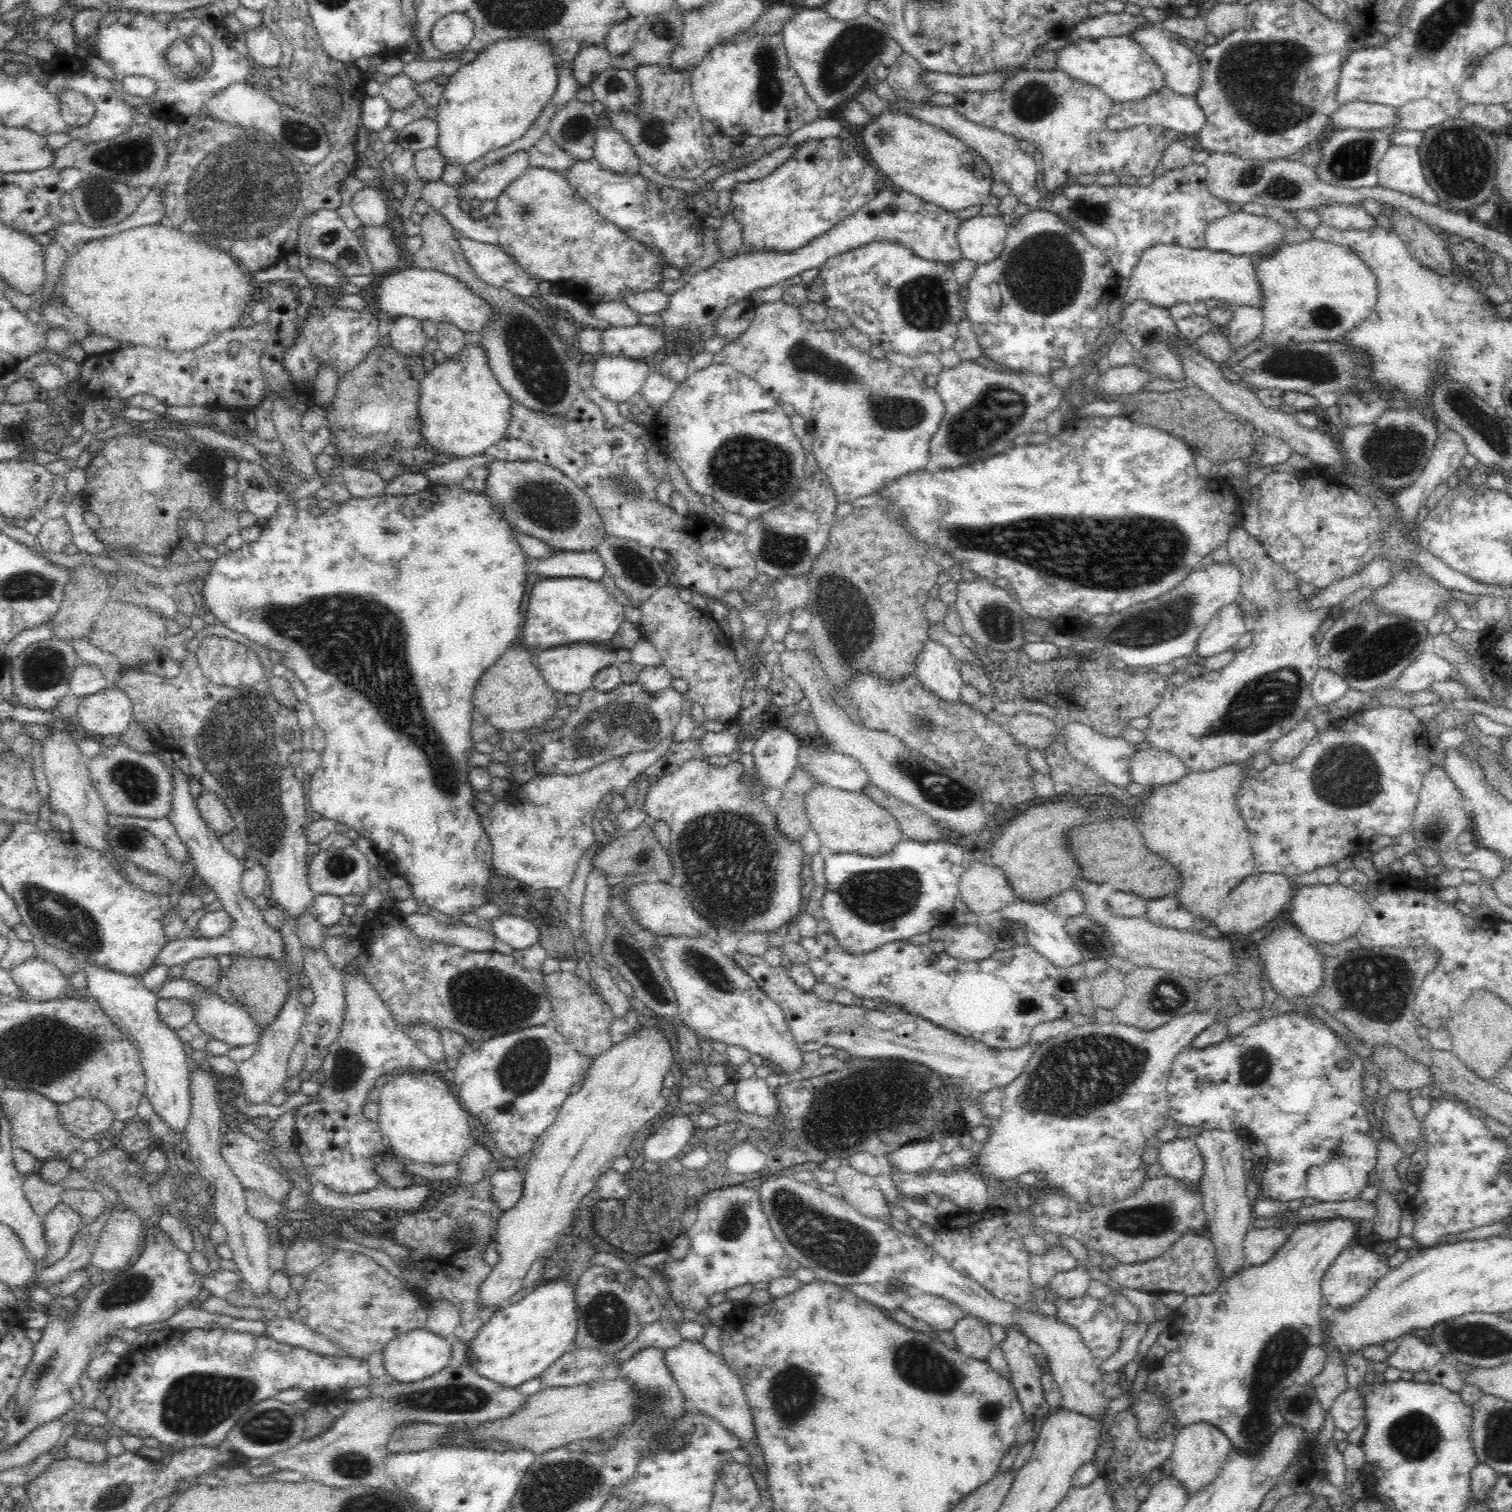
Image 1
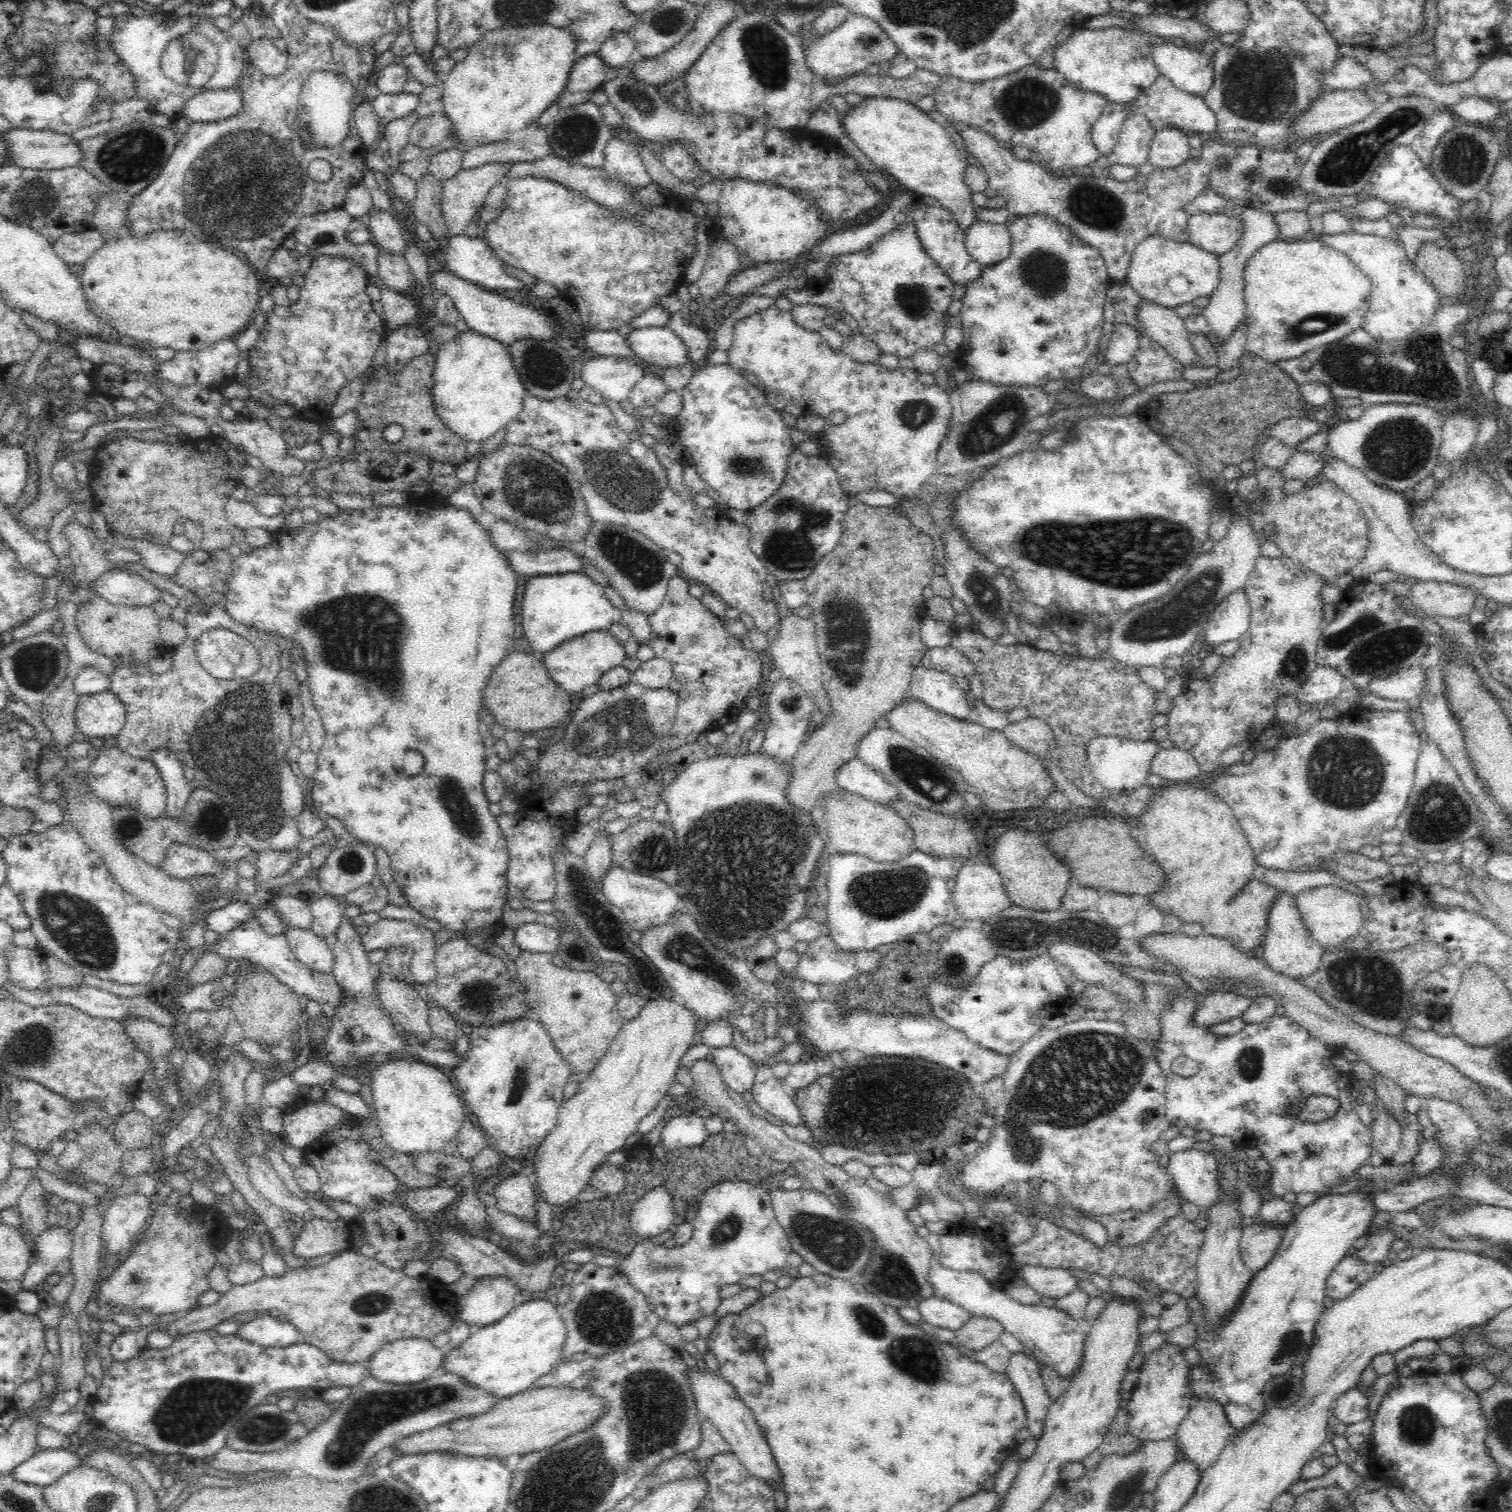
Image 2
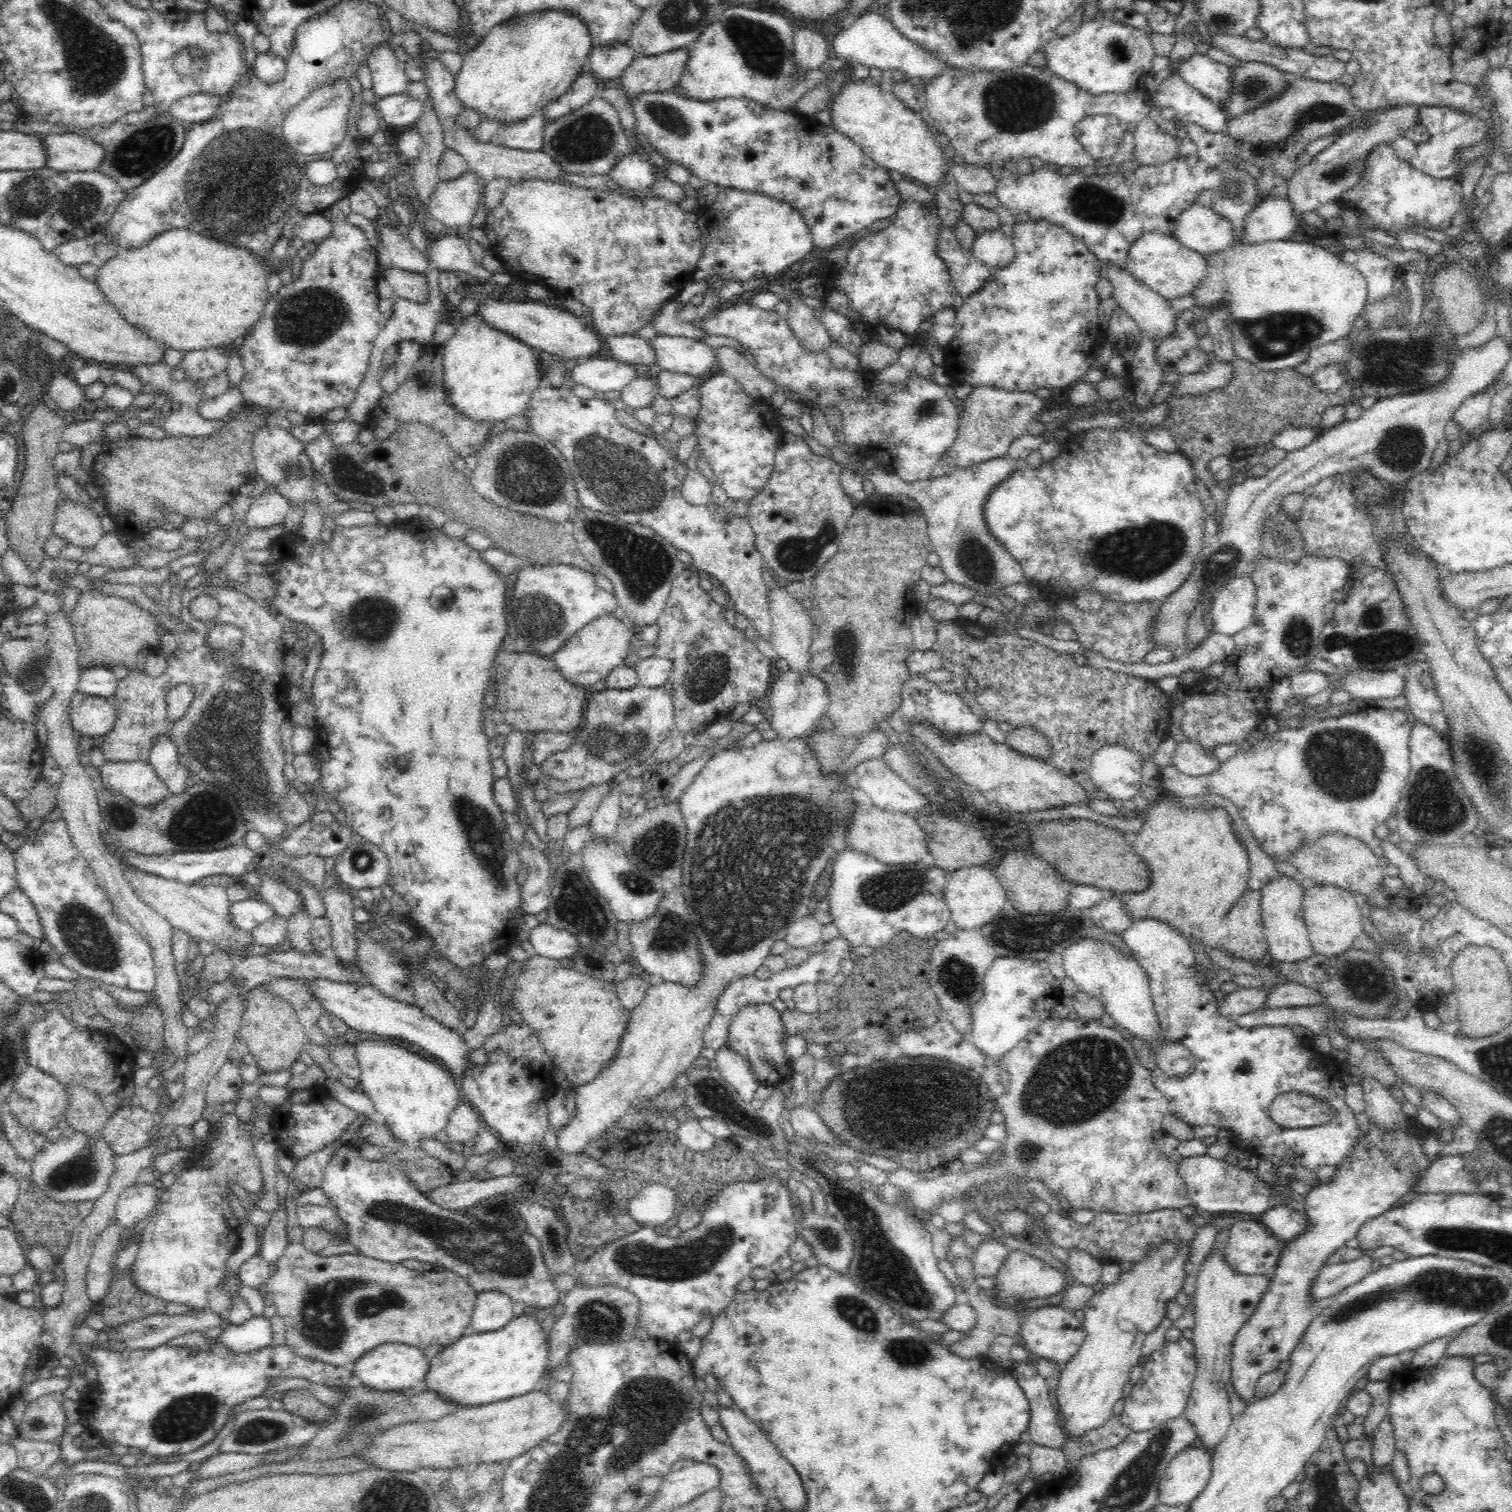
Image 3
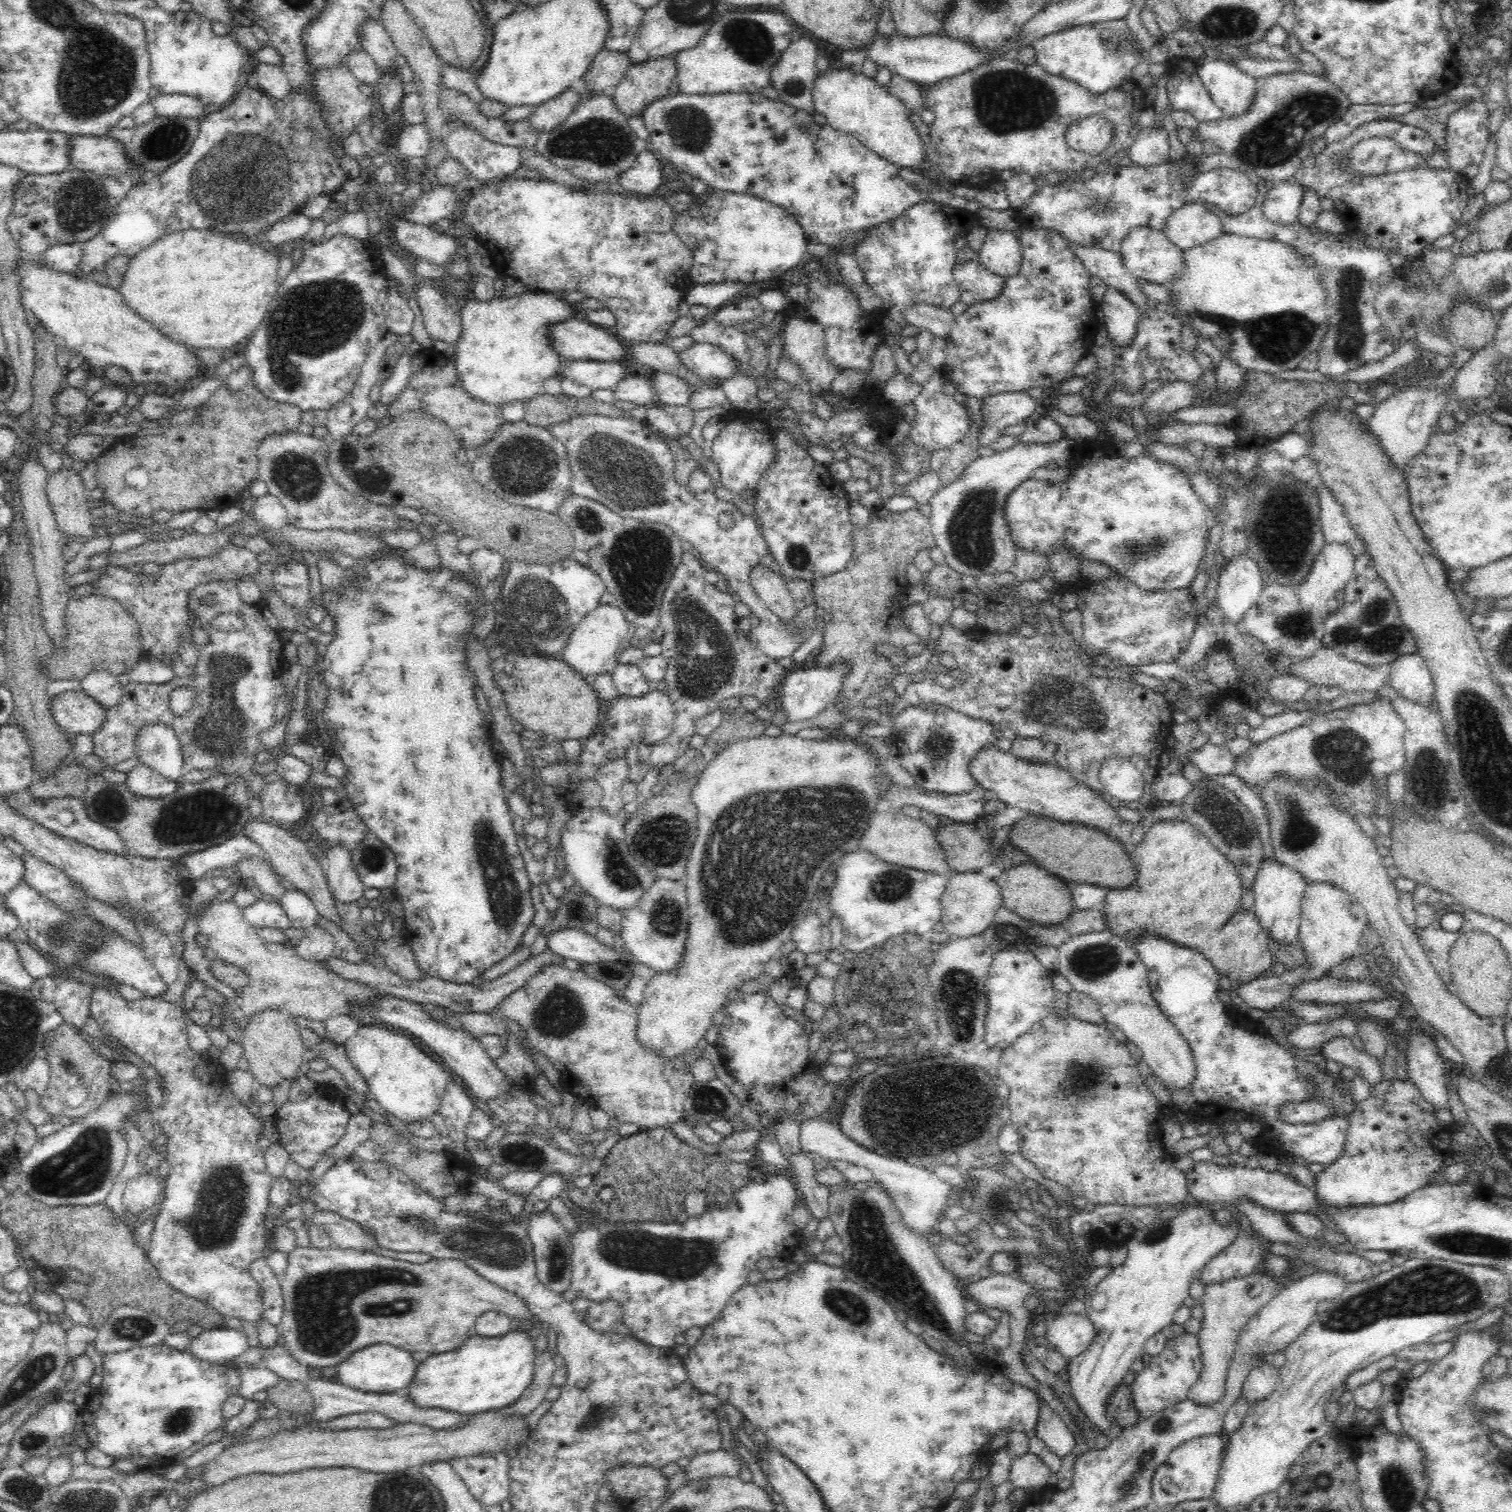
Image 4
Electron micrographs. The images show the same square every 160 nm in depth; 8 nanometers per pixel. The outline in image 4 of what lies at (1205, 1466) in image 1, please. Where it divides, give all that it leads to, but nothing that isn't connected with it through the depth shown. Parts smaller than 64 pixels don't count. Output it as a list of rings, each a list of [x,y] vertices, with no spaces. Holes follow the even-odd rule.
[[[1298,1258],[1293,1260],[1288,1274],[1282,1280],[1275,1280],[1267,1272],[1254,1272],[1248,1276],[1206,1284],[1201,1296],[1203,1318],[1196,1334],[1200,1346],[1202,1368],[1200,1368],[1198,1380],[1190,1387],[1187,1398],[1194,1401],[1196,1405],[1206,1405],[1206,1407],[1217,1403],[1226,1392],[1228,1369],[1231,1367],[1230,1363],[1234,1358],[1238,1336],[1244,1325],[1284,1287],[1316,1270],[1315,1262],[1311,1264]]]

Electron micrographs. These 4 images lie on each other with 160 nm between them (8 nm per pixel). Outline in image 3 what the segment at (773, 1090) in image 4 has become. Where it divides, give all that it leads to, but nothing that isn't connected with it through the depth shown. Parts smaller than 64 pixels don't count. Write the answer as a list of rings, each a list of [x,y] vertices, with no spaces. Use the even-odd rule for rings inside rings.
[[[751,1004],[743,1006],[729,1024],[727,1046],[748,1061],[752,1073],[756,1074],[761,1085],[773,1087],[785,1079],[788,1080],[793,1073],[782,1047],[786,1036],[788,1033],[782,1025],[778,1010],[771,1004]]]

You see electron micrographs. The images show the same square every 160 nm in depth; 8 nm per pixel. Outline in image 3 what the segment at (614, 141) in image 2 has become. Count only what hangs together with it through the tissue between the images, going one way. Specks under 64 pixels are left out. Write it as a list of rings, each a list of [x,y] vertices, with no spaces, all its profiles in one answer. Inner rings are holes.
[[[637,150],[621,157],[609,174],[625,190],[646,190],[655,183],[654,165]]]

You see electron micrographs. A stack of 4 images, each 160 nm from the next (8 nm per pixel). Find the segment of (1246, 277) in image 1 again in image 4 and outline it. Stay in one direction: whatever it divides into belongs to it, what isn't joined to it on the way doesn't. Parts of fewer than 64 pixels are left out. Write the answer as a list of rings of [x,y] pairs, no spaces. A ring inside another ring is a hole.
[[[1137,227],[1124,238],[1120,253],[1124,266],[1138,279],[1154,284],[1169,286],[1179,279],[1181,272],[1186,268],[1184,250],[1175,246],[1163,231],[1152,228]]]

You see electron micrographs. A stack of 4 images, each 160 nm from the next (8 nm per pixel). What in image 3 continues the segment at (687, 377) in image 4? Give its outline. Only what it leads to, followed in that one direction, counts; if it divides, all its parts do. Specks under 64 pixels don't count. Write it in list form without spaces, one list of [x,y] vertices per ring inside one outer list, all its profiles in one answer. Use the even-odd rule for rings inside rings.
[[[622,334],[603,337],[603,353],[628,364],[650,365],[656,360],[650,343],[638,335]]]

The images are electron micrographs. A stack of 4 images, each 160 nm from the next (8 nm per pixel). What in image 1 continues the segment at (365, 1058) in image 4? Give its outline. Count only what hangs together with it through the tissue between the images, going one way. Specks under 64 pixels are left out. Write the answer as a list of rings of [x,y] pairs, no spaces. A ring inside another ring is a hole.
[[[421,1072],[393,1075],[380,1092],[378,1124],[382,1135],[387,1139],[387,1145],[391,1145],[395,1152],[422,1164],[458,1164],[469,1148],[476,1144],[468,1125],[469,1114],[442,1075],[432,1076],[432,1074],[421,1074]]]

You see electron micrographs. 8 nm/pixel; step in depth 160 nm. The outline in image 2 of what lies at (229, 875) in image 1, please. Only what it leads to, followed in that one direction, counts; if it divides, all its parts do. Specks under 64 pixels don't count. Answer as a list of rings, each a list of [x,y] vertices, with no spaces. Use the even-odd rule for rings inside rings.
[[[159,748],[150,755],[158,767],[167,792],[167,803],[162,817],[178,818],[185,813],[185,806],[193,791],[193,784],[184,777],[184,763],[168,748]],[[252,912],[246,922],[240,922],[238,926],[234,926],[232,930],[220,934],[218,940],[209,946],[203,945],[199,951],[201,953],[218,953],[226,960],[241,959],[248,960],[247,963],[256,965],[257,968],[271,972],[282,984],[289,986],[296,994],[299,994],[303,999],[316,1000],[321,1006],[329,1006],[336,1010],[340,1006],[342,1000],[342,989],[336,982],[332,972],[328,974],[316,973],[306,965],[302,964],[291,951],[287,936],[284,932],[280,934],[268,934],[263,925],[260,924],[255,917],[255,912]]]

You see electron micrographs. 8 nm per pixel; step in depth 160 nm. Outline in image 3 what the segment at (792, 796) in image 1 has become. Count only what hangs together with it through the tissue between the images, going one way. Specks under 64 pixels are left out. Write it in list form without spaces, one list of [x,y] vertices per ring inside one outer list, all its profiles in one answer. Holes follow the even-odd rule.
[[[863,503],[855,507],[852,516],[848,518],[846,530],[840,539],[838,550],[836,554],[824,562],[822,569],[808,581],[808,587],[810,589],[810,598],[813,607],[809,611],[810,617],[814,620],[815,628],[818,633],[818,638],[813,640],[810,648],[810,661],[809,672],[812,675],[816,675],[828,689],[828,698],[830,704],[827,706],[827,713],[825,716],[829,717],[832,723],[832,728],[824,731],[822,729],[815,729],[811,734],[806,737],[806,745],[810,747],[812,751],[812,757],[818,761],[818,769],[820,769],[820,775],[826,777],[834,775],[836,779],[842,778],[842,772],[840,771],[840,765],[842,761],[854,752],[855,746],[860,742],[860,738],[868,732],[879,731],[879,725],[881,722],[888,721],[888,718],[896,713],[896,710],[900,708],[902,702],[902,691],[904,682],[906,682],[912,673],[909,670],[909,656],[914,653],[914,637],[913,637],[913,625],[909,623],[911,616],[906,617],[906,610],[908,610],[908,592],[913,591],[915,586],[922,578],[922,567],[926,564],[926,558],[930,552],[933,551],[933,544],[929,539],[927,533],[926,519],[923,517],[923,513],[911,512],[909,514],[884,514],[882,510],[874,510],[870,506],[863,506]]]

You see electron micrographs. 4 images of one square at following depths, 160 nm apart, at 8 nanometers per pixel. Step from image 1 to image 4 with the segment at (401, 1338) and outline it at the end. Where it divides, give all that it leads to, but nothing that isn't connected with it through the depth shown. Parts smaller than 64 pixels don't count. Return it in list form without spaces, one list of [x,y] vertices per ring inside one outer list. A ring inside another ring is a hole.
[[[372,1345],[353,1352],[336,1366],[335,1379],[342,1384],[364,1392],[396,1393],[403,1392],[412,1382],[418,1363],[412,1353],[394,1345]]]

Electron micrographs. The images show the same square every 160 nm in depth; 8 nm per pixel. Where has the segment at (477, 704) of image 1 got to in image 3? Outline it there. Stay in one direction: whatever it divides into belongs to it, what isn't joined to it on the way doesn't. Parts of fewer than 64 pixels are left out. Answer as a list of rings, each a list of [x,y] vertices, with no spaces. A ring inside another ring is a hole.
[[[530,652],[510,654],[506,664],[498,666],[500,684],[496,690],[496,710],[504,715],[505,723],[516,731],[551,731],[556,733],[576,730],[583,722],[586,704],[585,688],[562,677],[553,660],[544,660]]]

